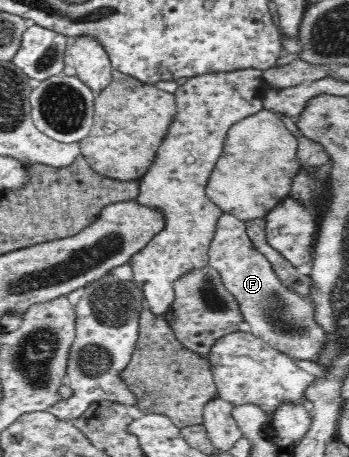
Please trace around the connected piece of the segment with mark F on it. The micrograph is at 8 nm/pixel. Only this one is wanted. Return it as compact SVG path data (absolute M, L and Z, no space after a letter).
M226 212L220 214L213 240L209 245L209 266L218 271L224 287L234 296L234 299L237 299L243 321L250 325L252 334L264 339L270 347L286 356L318 363L321 352L325 351L326 334L324 328L318 325L314 318L316 315L314 302L305 296L299 296L280 281L272 269L272 258L258 252L247 234L246 224L235 215Z

